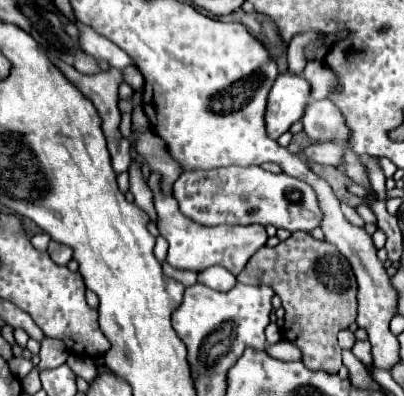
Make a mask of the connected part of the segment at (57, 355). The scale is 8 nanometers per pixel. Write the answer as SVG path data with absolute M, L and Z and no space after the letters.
M43 339L41 341L41 351L39 351L39 371L47 371L47 369L55 369L59 365L63 365L67 361L69 353L63 347L63 343L59 343L57 339Z

